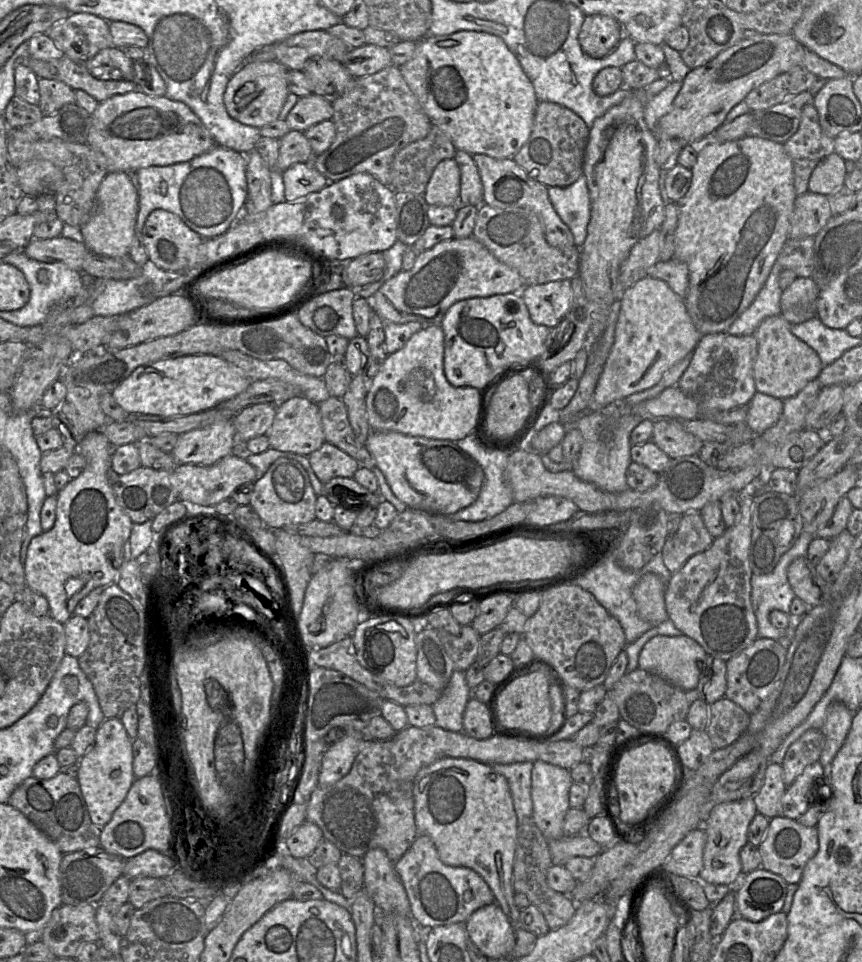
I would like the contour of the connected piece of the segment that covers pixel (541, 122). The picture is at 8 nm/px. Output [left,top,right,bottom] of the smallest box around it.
[513,102,590,187]

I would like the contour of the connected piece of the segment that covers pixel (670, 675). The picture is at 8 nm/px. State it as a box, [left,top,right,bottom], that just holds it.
[638,635,714,691]

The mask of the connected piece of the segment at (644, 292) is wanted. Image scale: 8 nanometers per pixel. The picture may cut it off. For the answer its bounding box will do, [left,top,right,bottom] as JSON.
[589,275,702,410]

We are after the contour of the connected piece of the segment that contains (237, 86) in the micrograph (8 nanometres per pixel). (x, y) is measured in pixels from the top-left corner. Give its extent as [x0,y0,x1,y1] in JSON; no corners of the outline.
[223,60,290,128]

